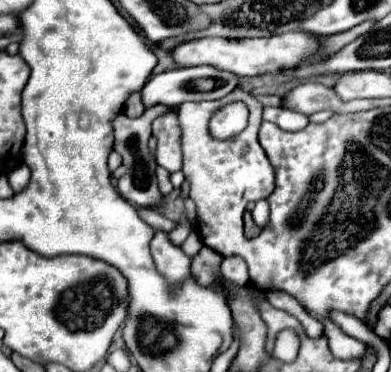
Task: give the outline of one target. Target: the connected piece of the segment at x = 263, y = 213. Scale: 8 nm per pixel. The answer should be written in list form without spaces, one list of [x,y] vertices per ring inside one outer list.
[[[266,199],[259,200],[255,203],[255,207],[253,209],[252,217],[254,219],[254,222],[259,226],[260,228],[263,228],[266,226],[267,222],[269,220],[269,205]]]

